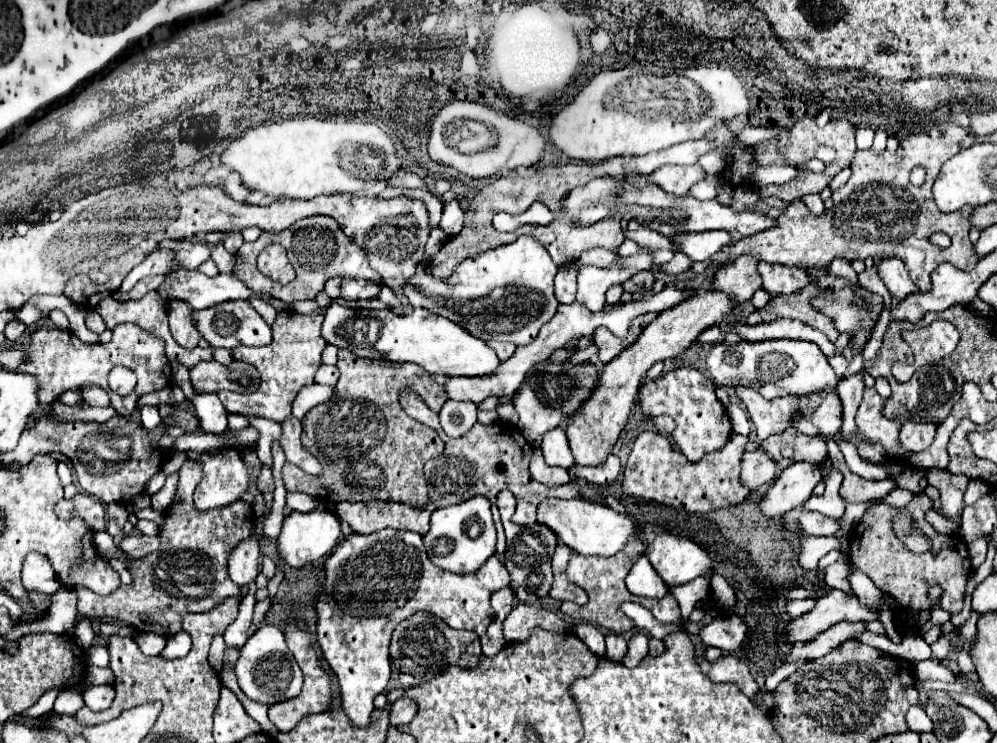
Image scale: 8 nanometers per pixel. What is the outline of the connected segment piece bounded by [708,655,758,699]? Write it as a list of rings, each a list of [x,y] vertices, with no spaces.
[[[722,655],[718,661],[714,661],[708,679],[712,683],[736,683],[738,689],[750,699],[758,693],[758,685],[754,683],[746,663],[742,663],[734,655]]]

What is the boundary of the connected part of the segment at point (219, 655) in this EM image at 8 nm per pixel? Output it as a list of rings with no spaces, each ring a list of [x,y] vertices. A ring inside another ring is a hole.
[[[218,635],[214,641],[212,641],[212,647],[210,647],[210,655],[208,655],[208,661],[210,665],[220,671],[222,669],[222,659],[224,659],[224,639]]]

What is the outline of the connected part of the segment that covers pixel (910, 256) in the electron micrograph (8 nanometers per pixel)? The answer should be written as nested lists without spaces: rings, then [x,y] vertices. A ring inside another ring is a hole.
[[[928,135],[920,137],[920,153],[918,155],[910,155],[910,163],[906,163],[906,159],[902,159],[902,157],[890,155],[888,151],[884,151],[880,155],[872,153],[872,149],[856,151],[854,159],[852,159],[852,177],[848,179],[846,185],[842,185],[838,189],[838,205],[834,205],[832,209],[824,211],[822,215],[812,215],[808,211],[808,207],[800,199],[796,199],[778,217],[778,227],[774,227],[770,231],[762,231],[762,233],[752,235],[752,237],[744,237],[740,241],[732,243],[730,247],[726,247],[722,251],[722,261],[714,261],[712,267],[714,265],[734,263],[740,255],[752,255],[758,261],[780,263],[780,265],[800,267],[800,269],[806,269],[806,267],[826,269],[832,263],[832,259],[836,259],[836,257],[846,257],[848,261],[852,261],[856,257],[866,259],[868,255],[870,257],[878,257],[878,259],[882,259],[882,257],[898,257],[908,267],[910,277],[920,287],[920,291],[928,293],[932,289],[930,275],[940,263],[950,263],[950,265],[954,265],[960,271],[972,271],[976,267],[976,263],[978,263],[978,257],[974,255],[972,243],[968,239],[968,231],[970,231],[968,217],[972,215],[974,209],[972,207],[962,207],[956,213],[942,213],[942,211],[938,211],[938,207],[934,203],[934,197],[932,197],[932,185],[934,185],[936,175],[940,173],[942,163],[948,161],[950,157],[954,157],[958,151],[960,151],[958,145],[950,145],[942,137],[940,139],[930,139]],[[914,167],[924,167],[926,169],[926,179],[924,179],[924,183],[920,187],[910,183],[910,173],[912,173]],[[936,231],[942,231],[942,233],[952,237],[950,249],[934,247],[928,241],[930,235],[936,233]]]

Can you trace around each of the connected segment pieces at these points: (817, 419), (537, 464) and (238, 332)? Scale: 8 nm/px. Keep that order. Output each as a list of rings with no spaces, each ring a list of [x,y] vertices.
[[[830,391],[812,415],[812,423],[822,431],[822,437],[838,435],[842,427],[842,401],[836,391]]]
[[[536,449],[532,455],[532,463],[530,463],[530,471],[534,475],[534,479],[538,479],[544,485],[566,485],[570,481],[570,475],[566,469],[560,467],[550,467],[546,465],[542,451]]]
[[[226,301],[216,307],[208,307],[202,311],[192,311],[194,325],[198,327],[200,335],[212,345],[212,347],[226,347],[234,349],[238,345],[268,345],[272,341],[270,325],[254,311],[254,307],[248,301]]]

